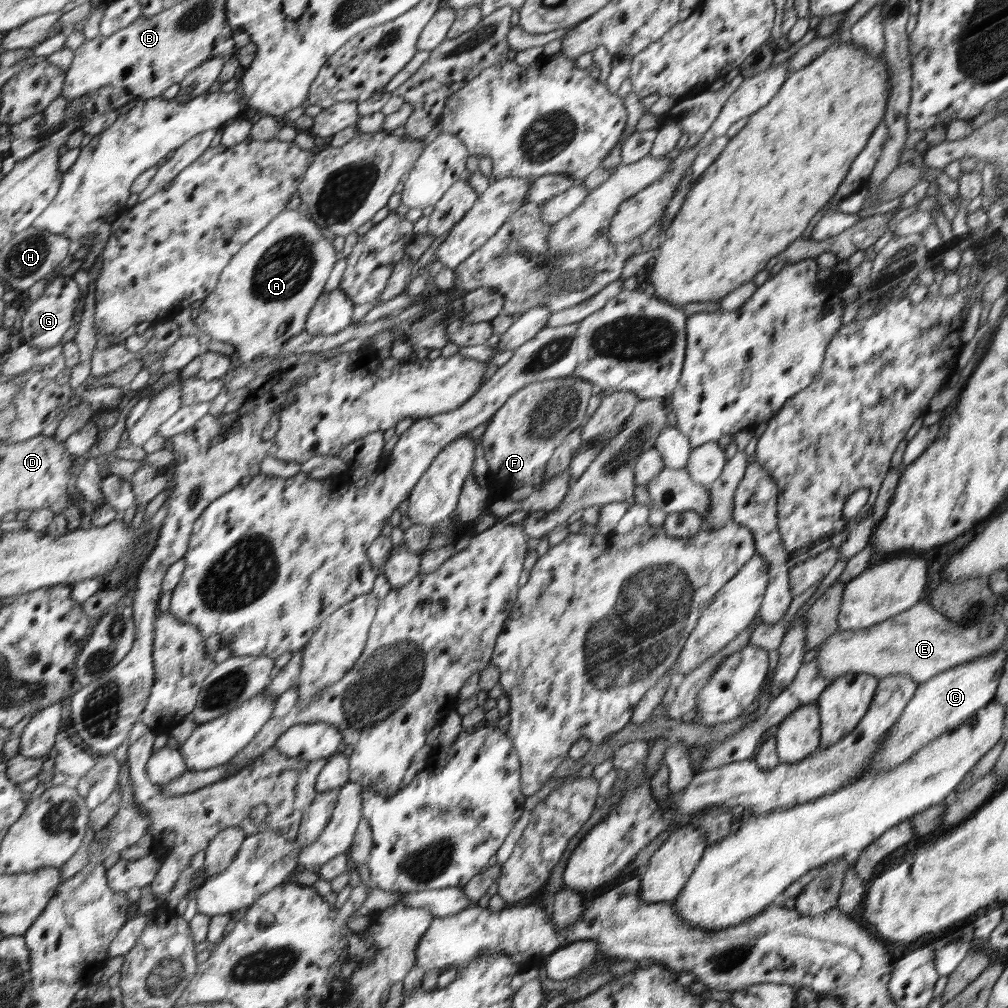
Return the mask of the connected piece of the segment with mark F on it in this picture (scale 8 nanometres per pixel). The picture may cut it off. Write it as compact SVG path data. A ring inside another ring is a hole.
M546 379L542 382L530 383L521 388L487 421L486 432L482 436L484 458L488 463L486 491L490 495L489 502L504 500L512 496L512 492L525 484L536 487L548 470L549 460L557 447L565 441L573 431L577 431L586 422L586 406L592 396L592 383L578 379Z

